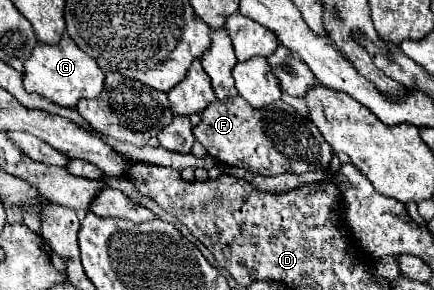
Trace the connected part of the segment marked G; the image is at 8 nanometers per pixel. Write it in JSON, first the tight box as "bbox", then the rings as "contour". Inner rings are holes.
{"bbox":[23,34,105,106],"contour":[[[67,34],[57,44],[37,44],[31,58],[25,62],[23,86],[27,92],[37,92],[59,106],[77,106],[81,98],[97,98],[103,90],[105,74],[93,58],[89,58]]]}

